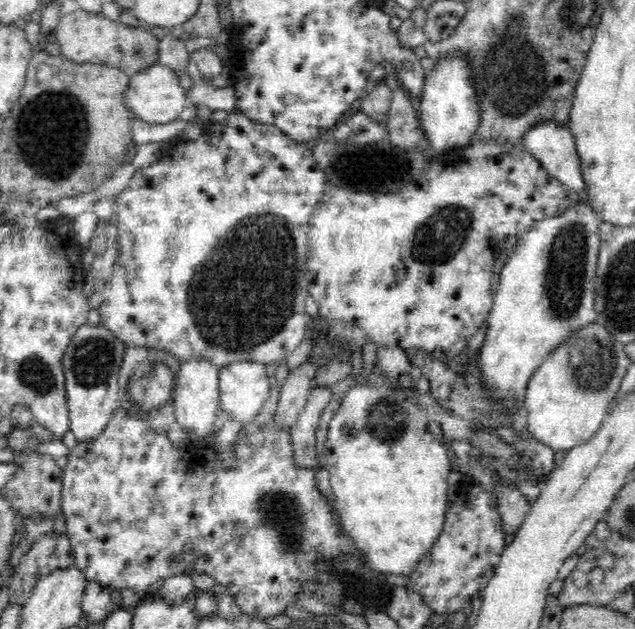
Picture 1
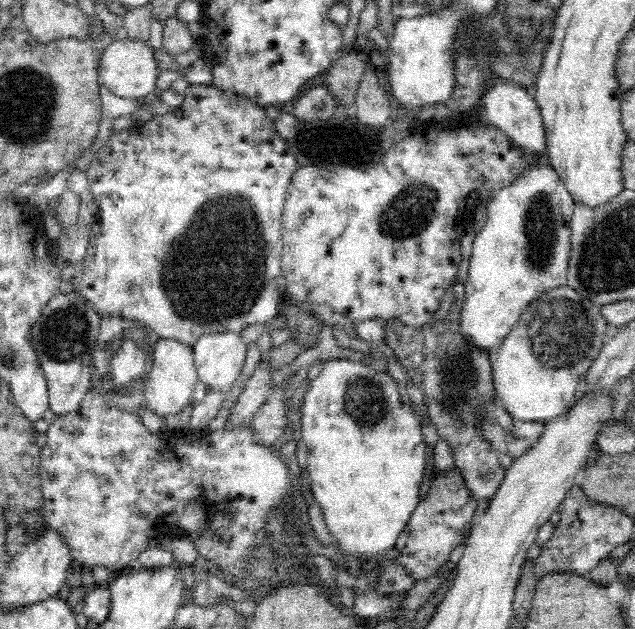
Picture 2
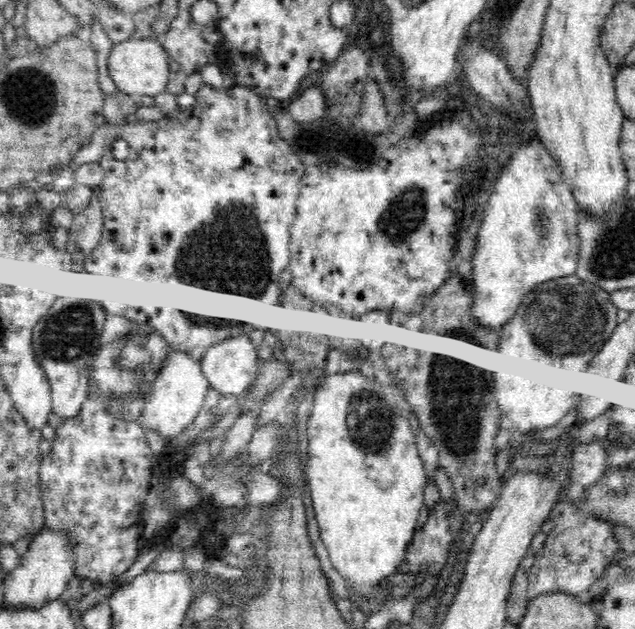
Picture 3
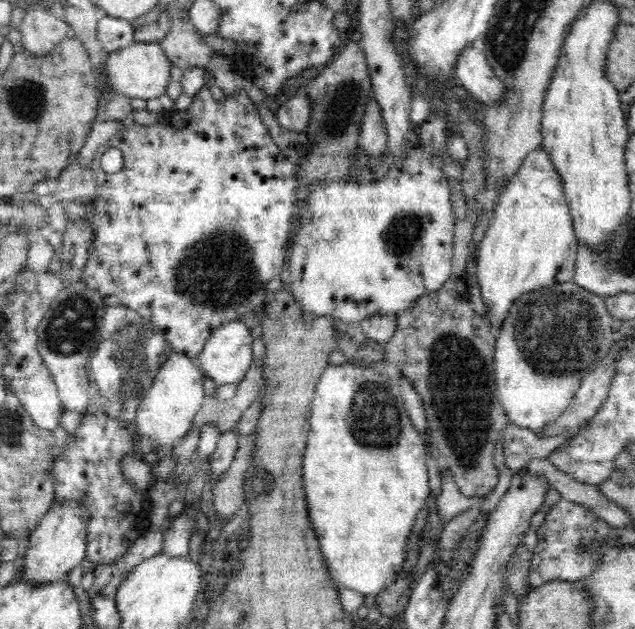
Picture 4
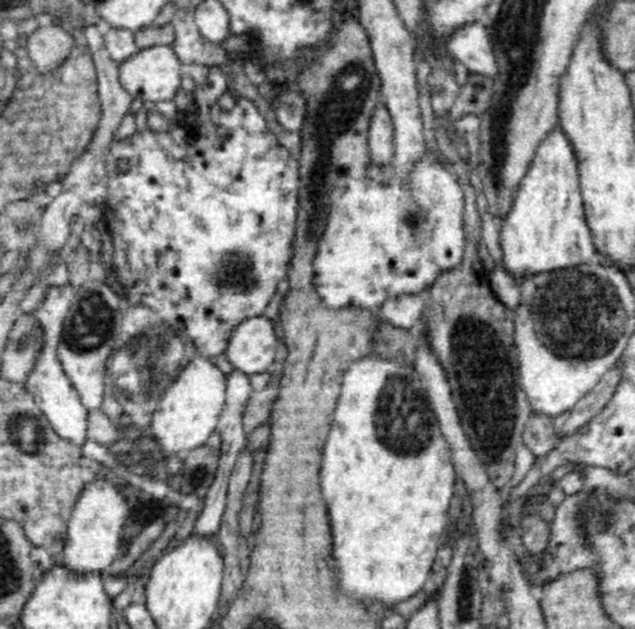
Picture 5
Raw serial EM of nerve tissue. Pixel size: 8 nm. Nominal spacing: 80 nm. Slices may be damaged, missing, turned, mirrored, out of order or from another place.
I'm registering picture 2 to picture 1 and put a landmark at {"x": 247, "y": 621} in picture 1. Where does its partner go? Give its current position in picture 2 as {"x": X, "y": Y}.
{"x": 223, "y": 594}

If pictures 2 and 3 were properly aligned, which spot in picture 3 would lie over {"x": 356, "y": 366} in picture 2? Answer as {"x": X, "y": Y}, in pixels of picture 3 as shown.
{"x": 355, "y": 377}

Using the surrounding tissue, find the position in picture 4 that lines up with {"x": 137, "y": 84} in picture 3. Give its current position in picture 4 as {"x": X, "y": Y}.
{"x": 132, "y": 87}

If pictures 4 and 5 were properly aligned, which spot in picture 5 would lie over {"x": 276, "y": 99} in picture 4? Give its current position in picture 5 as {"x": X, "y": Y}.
{"x": 280, "y": 93}

